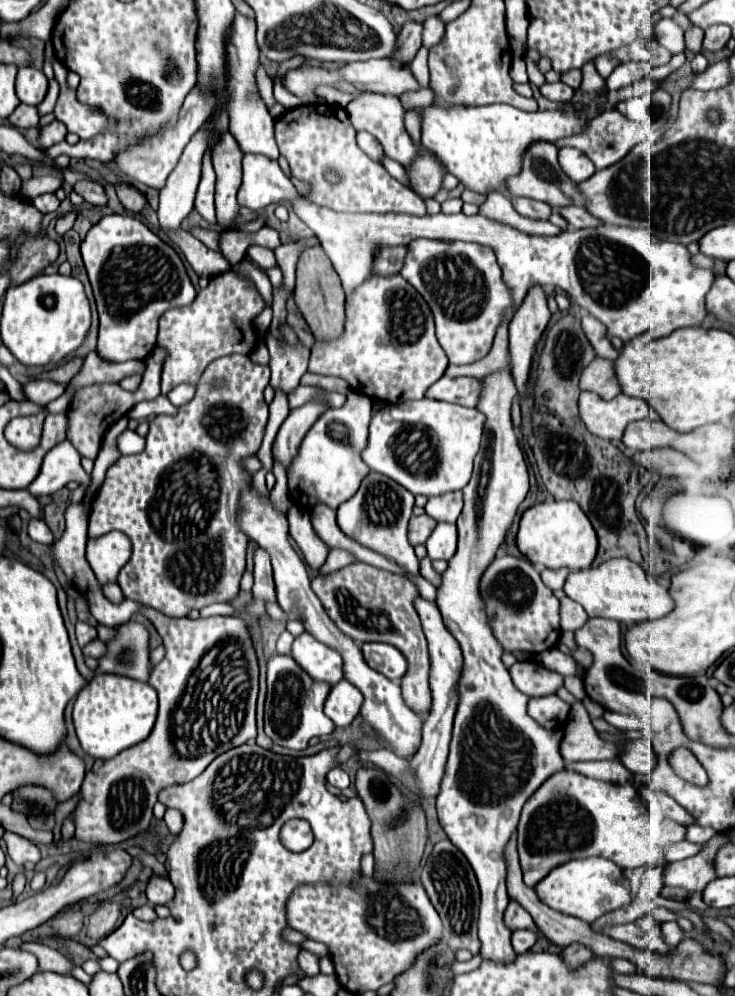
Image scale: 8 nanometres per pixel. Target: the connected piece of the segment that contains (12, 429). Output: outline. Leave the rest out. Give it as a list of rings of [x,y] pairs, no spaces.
[[[45,412],[37,416],[13,418],[5,428],[5,438],[9,440],[9,444],[13,444],[19,450],[33,450],[41,440],[43,418],[45,418]]]

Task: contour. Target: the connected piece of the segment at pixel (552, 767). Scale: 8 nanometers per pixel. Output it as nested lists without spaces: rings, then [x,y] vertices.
[[[509,368],[491,374],[481,382],[483,382],[483,394],[481,394],[481,404],[477,404],[477,408],[487,416],[485,436],[481,442],[481,452],[475,458],[473,476],[469,484],[463,488],[465,508],[457,518],[459,546],[455,556],[449,560],[447,570],[441,574],[441,586],[437,588],[437,600],[435,600],[447,630],[459,642],[463,652],[463,670],[459,678],[459,706],[453,724],[453,740],[451,740],[447,768],[445,768],[445,780],[441,782],[441,792],[437,796],[437,812],[445,834],[465,854],[471,868],[475,870],[481,888],[481,914],[479,914],[481,954],[485,960],[509,962],[513,960],[515,952],[511,948],[511,928],[503,920],[503,912],[509,904],[509,894],[505,886],[507,882],[505,846],[517,830],[523,804],[553,772],[565,768],[565,762],[559,754],[559,742],[563,738],[563,730],[545,730],[527,714],[529,698],[515,688],[509,670],[501,660],[503,648],[493,634],[489,614],[485,612],[485,602],[481,600],[481,588],[479,588],[481,576],[495,560],[495,554],[499,546],[505,542],[505,536],[517,516],[519,504],[525,500],[529,492],[527,464],[517,444],[517,436],[509,414],[511,400],[513,396],[517,396],[517,388],[513,388],[513,378],[509,376]]]

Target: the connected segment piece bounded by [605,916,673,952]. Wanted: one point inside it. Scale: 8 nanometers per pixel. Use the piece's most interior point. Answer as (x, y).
(644, 933)

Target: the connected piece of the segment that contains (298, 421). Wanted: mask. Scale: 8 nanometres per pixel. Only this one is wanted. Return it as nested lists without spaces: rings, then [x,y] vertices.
[[[309,402],[305,406],[293,408],[287,420],[281,424],[277,438],[273,442],[273,460],[283,464],[285,470],[289,470],[293,458],[297,456],[301,440],[305,438],[307,430],[313,426],[313,422],[321,416],[325,408],[327,406],[321,402]]]

